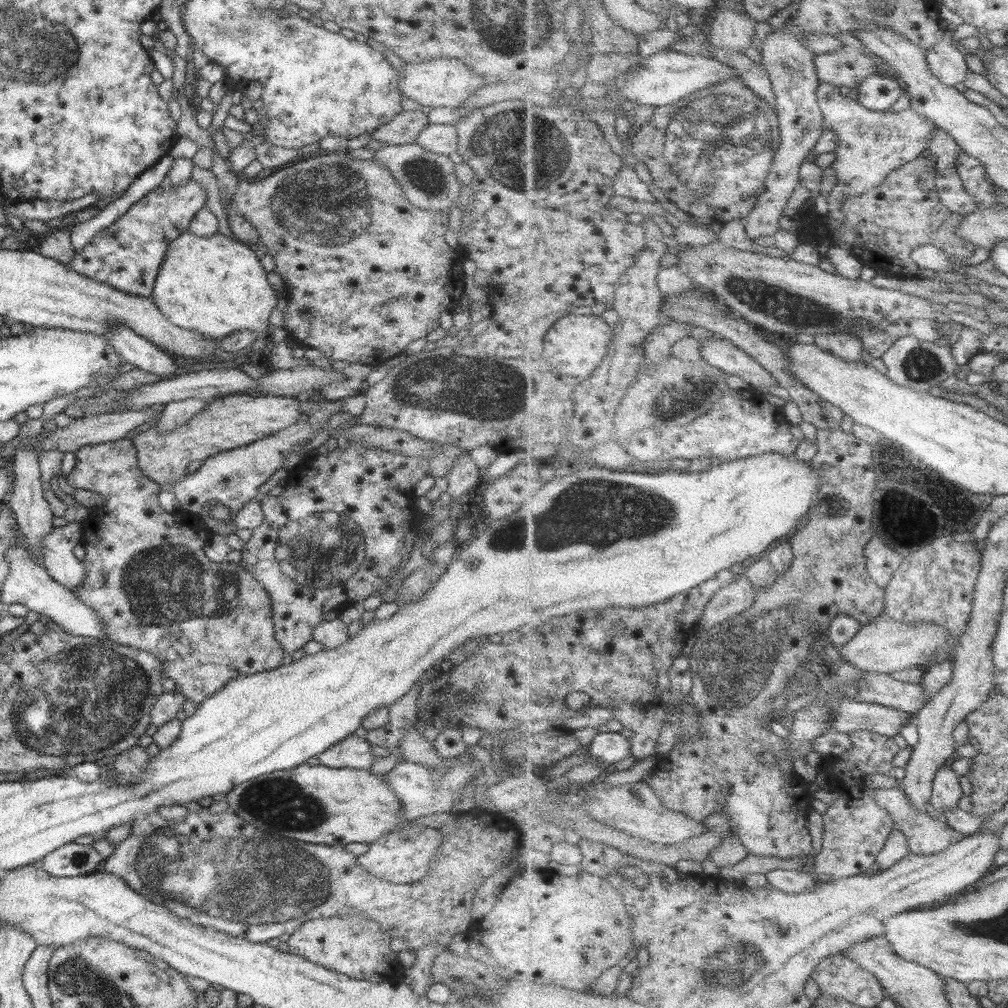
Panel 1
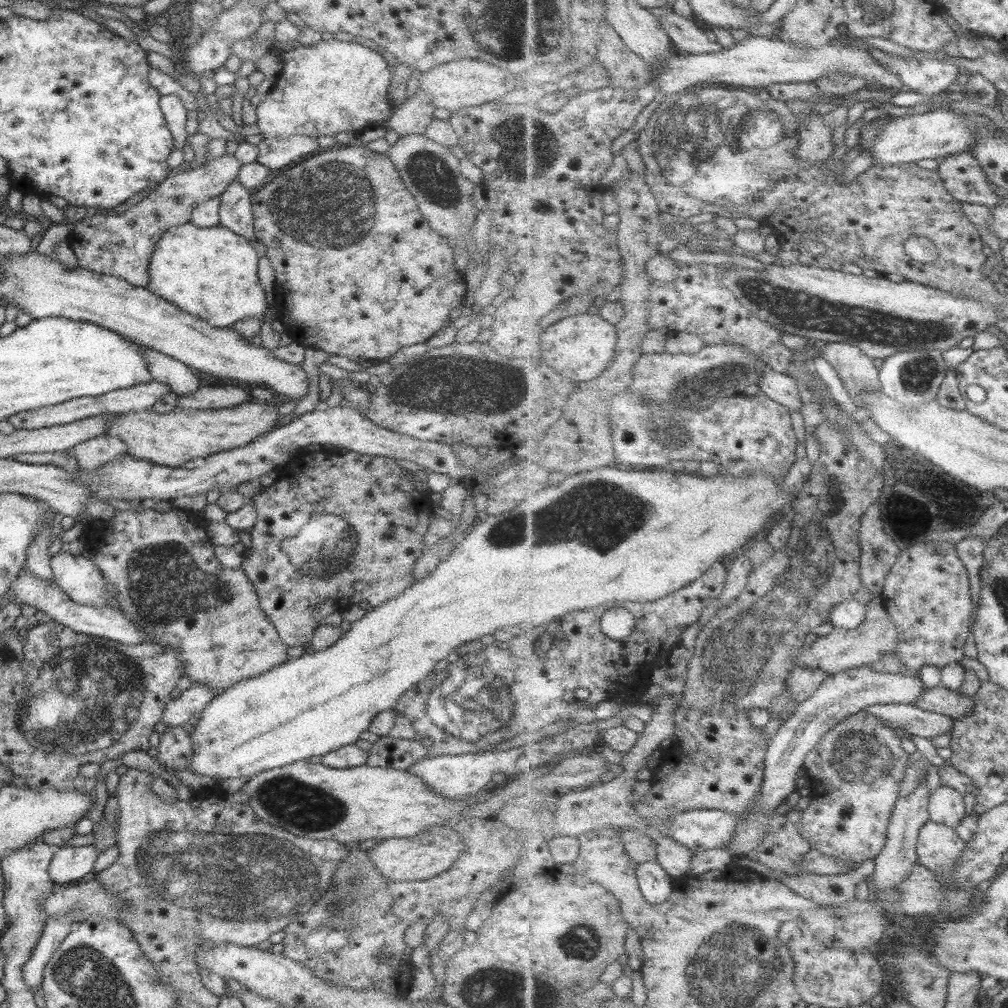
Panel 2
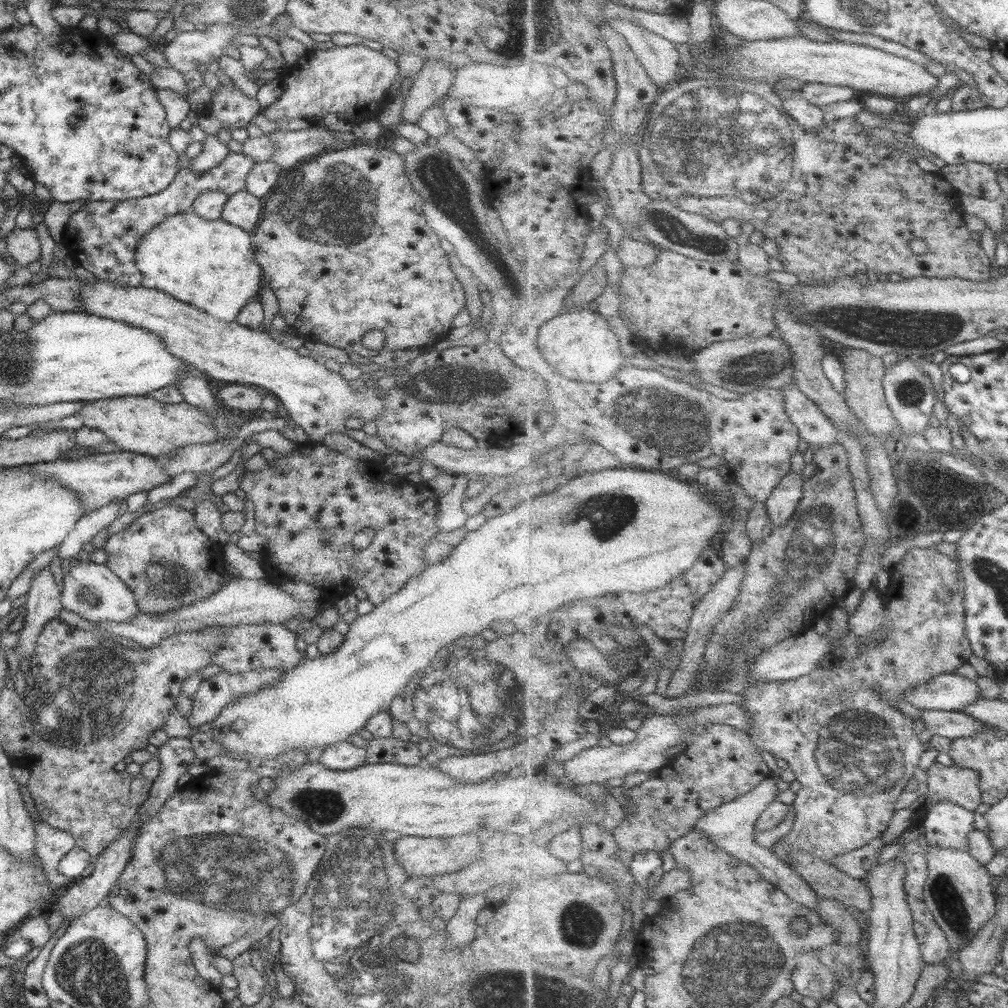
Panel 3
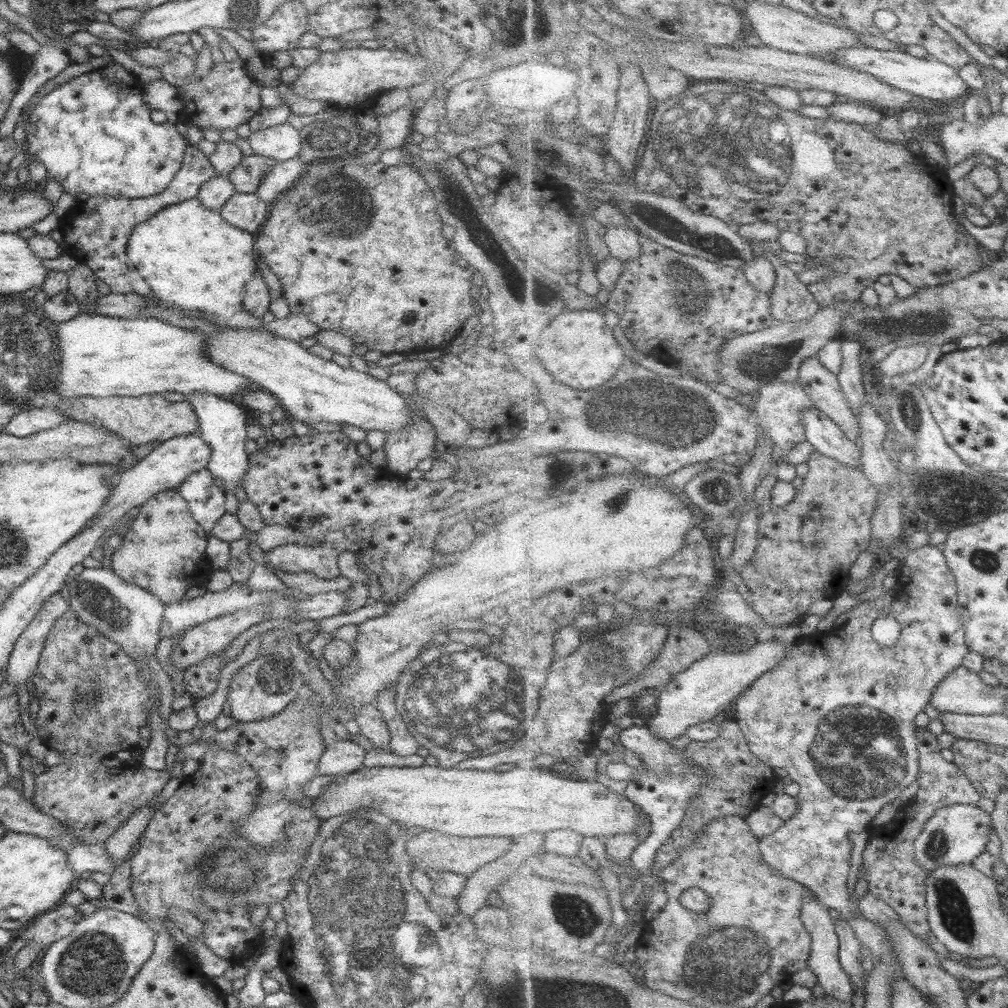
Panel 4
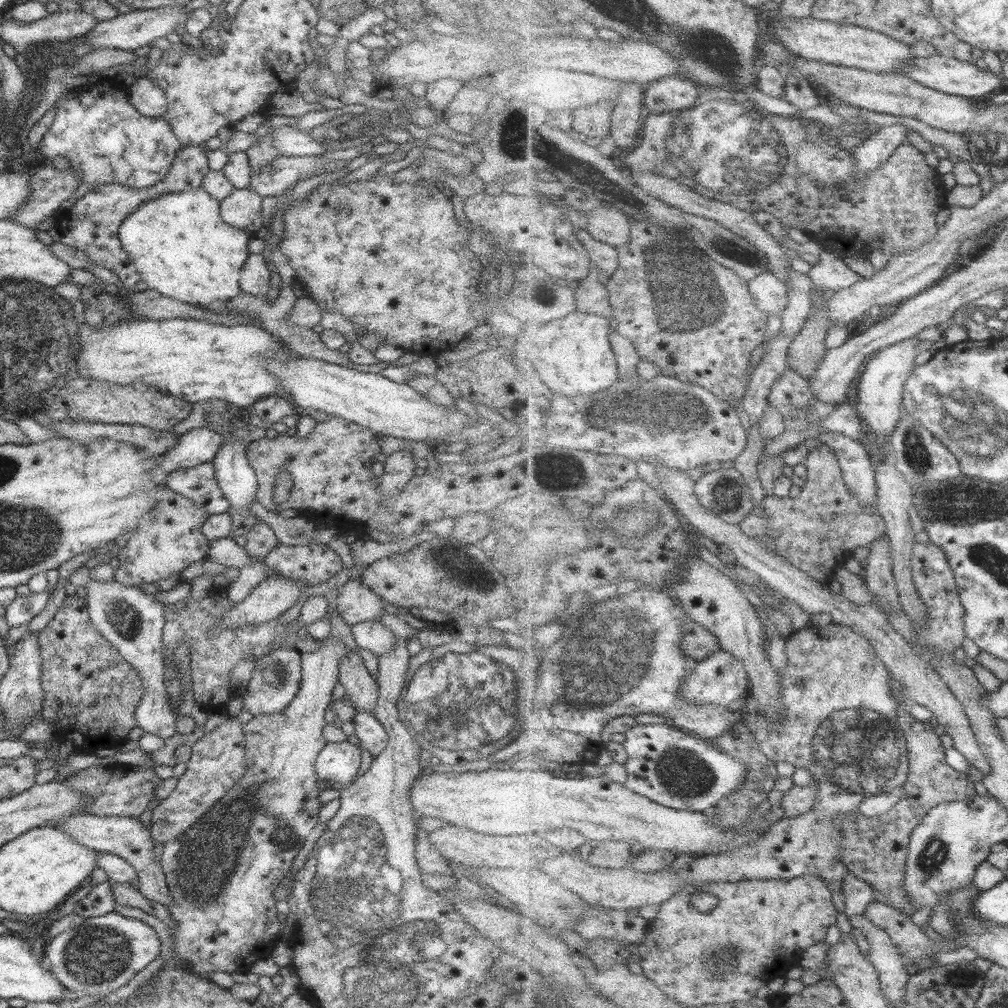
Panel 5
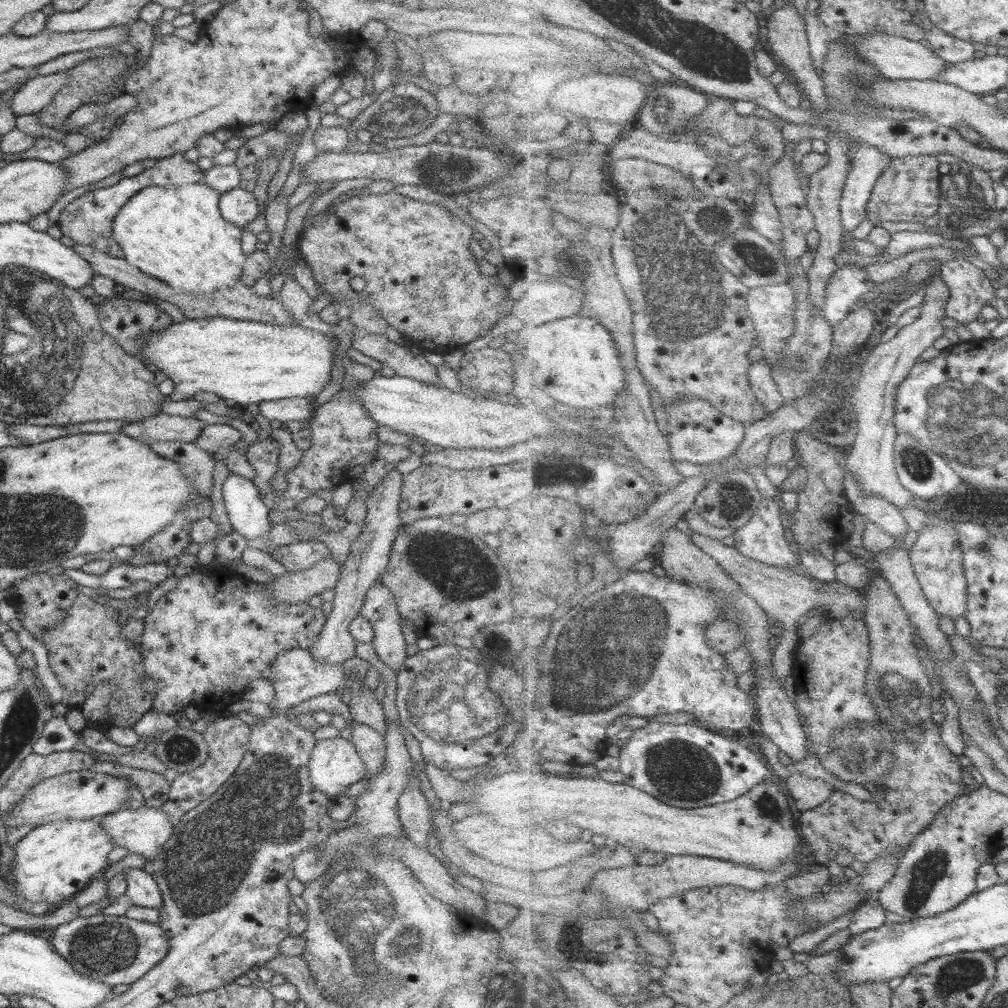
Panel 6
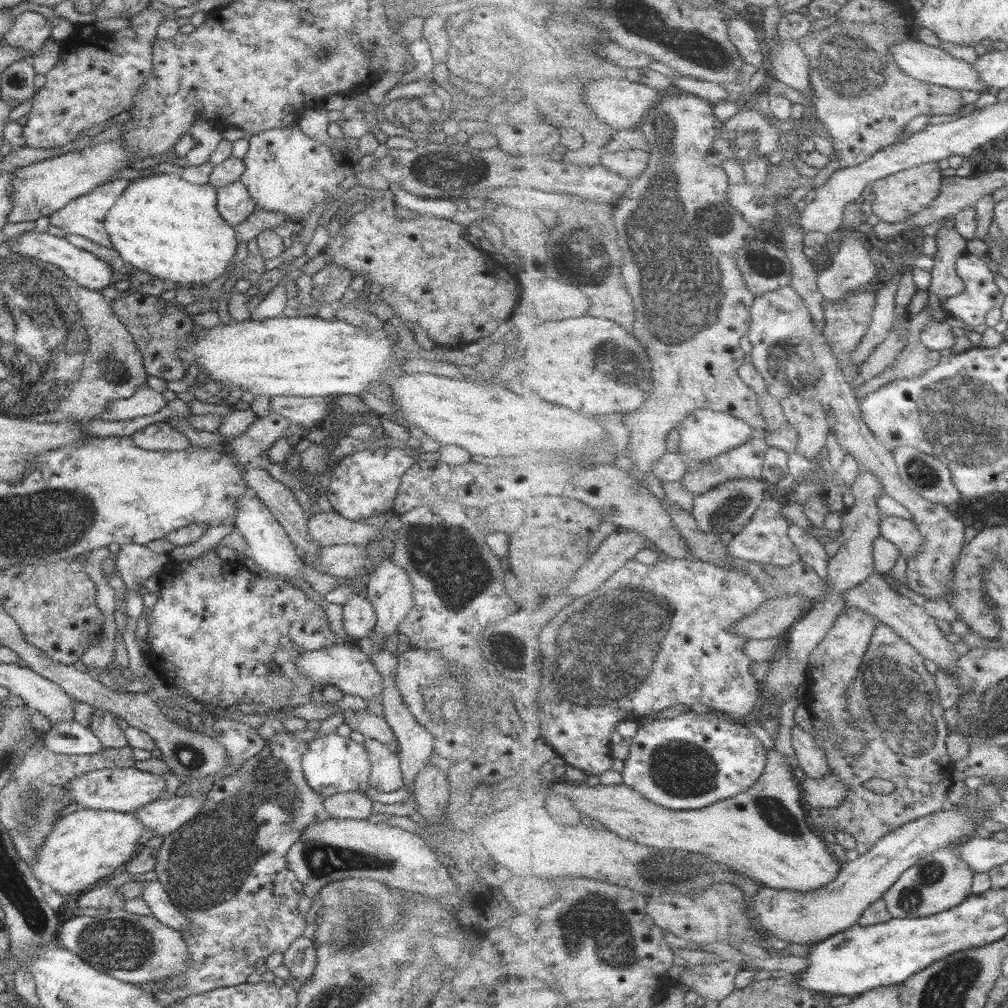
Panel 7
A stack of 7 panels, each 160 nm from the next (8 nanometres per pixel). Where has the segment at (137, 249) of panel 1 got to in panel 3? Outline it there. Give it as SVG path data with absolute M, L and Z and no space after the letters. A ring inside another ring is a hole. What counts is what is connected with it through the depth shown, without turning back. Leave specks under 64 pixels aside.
M230 152L215 168L205 172L197 173L189 168L180 168L166 186L167 189L155 195L120 202L106 201L103 204L99 201L87 201L69 217L60 243L67 249L67 255L95 279L126 287L139 287L142 276L136 269L134 256L141 237L168 216L188 212L195 198L201 193L221 192L229 197L239 190L244 190L245 177L253 163L255 162L245 154Z

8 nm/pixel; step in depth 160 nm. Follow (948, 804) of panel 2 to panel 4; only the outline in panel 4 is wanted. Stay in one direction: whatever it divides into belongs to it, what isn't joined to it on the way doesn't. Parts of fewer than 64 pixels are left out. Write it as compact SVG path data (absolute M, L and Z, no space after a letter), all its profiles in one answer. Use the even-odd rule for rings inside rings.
M952 804L939 808L915 841L917 864L923 868L926 877L931 876L931 872L937 868L973 865L972 860L987 850L991 830L994 830L992 816L976 805Z

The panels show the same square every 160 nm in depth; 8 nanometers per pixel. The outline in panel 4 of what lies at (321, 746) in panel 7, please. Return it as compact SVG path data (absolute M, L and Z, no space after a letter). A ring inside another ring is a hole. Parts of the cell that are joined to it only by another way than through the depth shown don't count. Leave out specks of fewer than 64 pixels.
M338 740L325 746L318 760L317 772L323 776L339 777L360 770L366 750L349 740Z

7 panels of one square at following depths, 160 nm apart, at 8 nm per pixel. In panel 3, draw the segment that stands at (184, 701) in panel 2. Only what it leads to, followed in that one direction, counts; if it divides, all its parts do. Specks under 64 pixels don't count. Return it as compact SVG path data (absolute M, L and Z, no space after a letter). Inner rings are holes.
M276 668L227 674L220 672L203 679L192 696L188 717L189 727L211 722L233 699L255 692L259 687L277 684L284 671Z

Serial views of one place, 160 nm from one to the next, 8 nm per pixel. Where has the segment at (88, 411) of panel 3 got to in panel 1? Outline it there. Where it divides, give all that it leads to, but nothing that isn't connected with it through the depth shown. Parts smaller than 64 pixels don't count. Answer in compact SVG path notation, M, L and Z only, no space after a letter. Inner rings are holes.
M228 395L216 398L197 412L185 425L169 433L157 433L149 428L145 433L132 437L131 442L137 456L137 466L143 476L159 485L161 489L172 486L188 473L187 465L193 461L205 461L223 451L245 447L252 442L285 431L287 427L297 424L301 419L301 403L291 397L272 395Z

